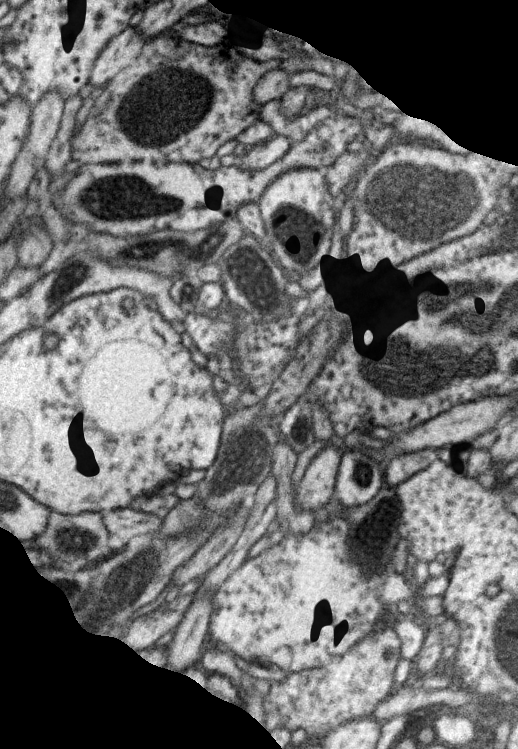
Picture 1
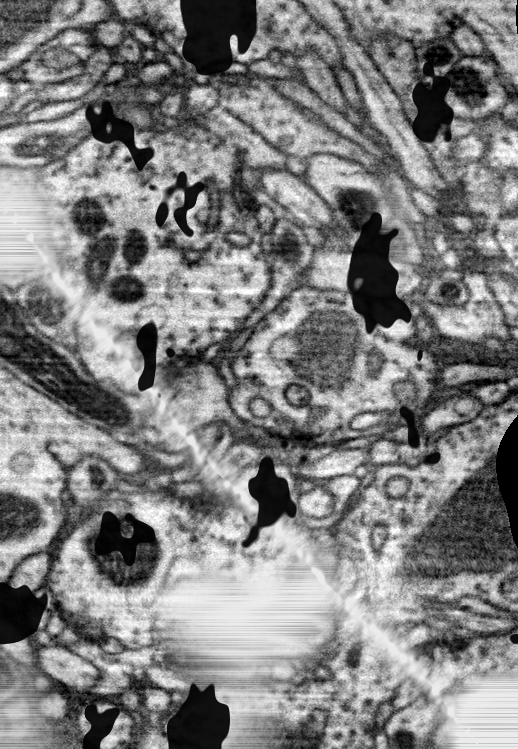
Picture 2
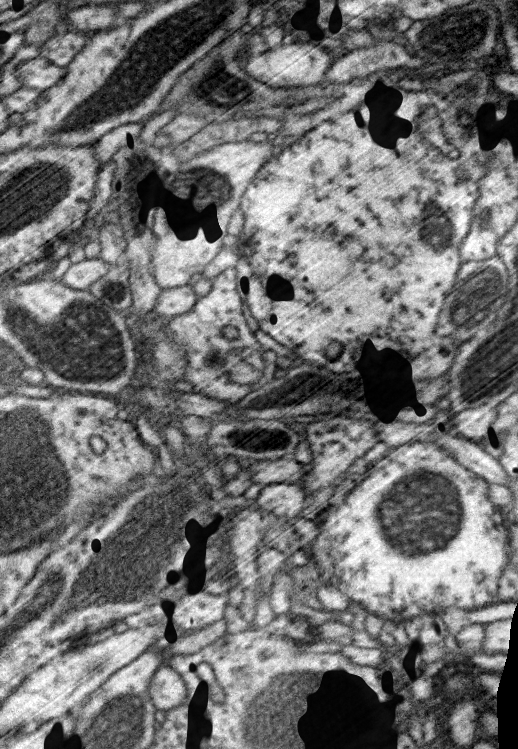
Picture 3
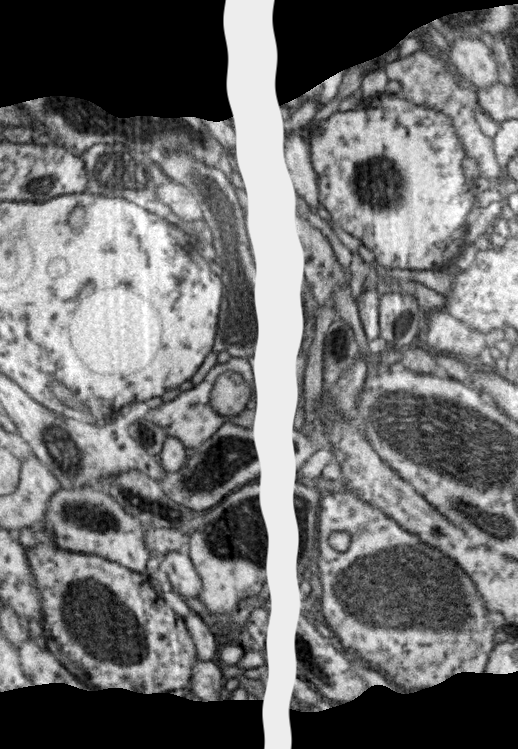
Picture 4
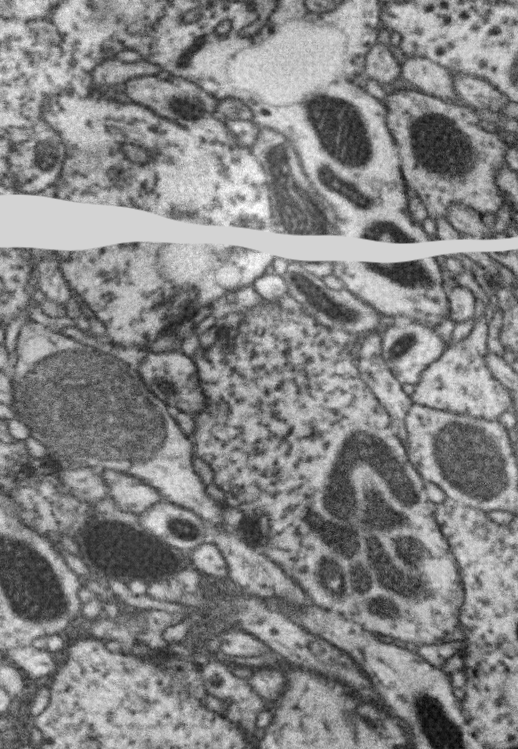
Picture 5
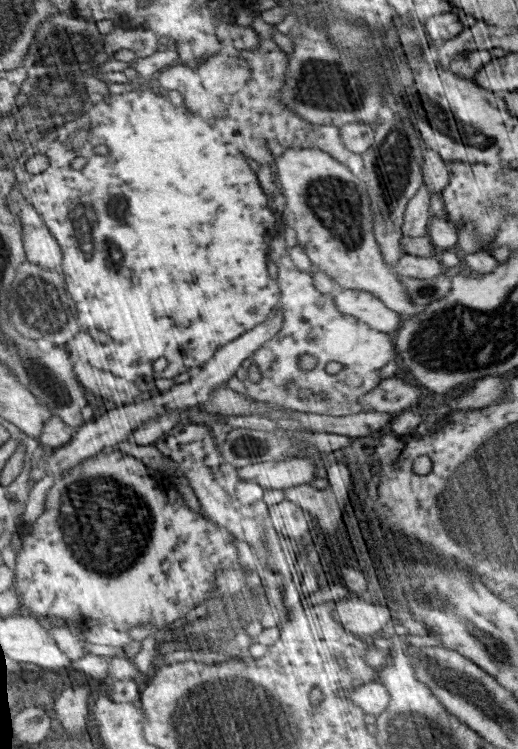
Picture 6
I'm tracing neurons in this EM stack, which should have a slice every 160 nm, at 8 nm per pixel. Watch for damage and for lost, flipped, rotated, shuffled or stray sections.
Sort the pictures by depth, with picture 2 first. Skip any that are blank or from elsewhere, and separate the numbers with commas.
2, 6, 3, 4, 1, 5

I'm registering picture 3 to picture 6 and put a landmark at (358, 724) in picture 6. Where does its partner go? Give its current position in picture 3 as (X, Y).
(159, 724)

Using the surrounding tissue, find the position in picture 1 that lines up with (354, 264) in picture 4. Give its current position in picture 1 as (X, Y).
(299, 498)

